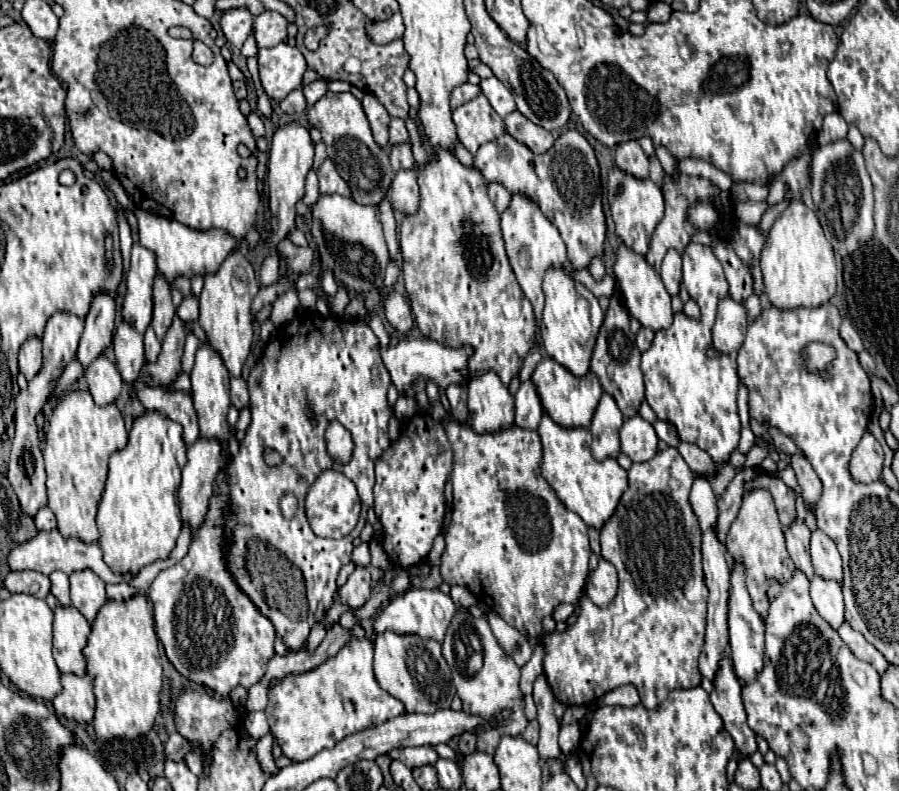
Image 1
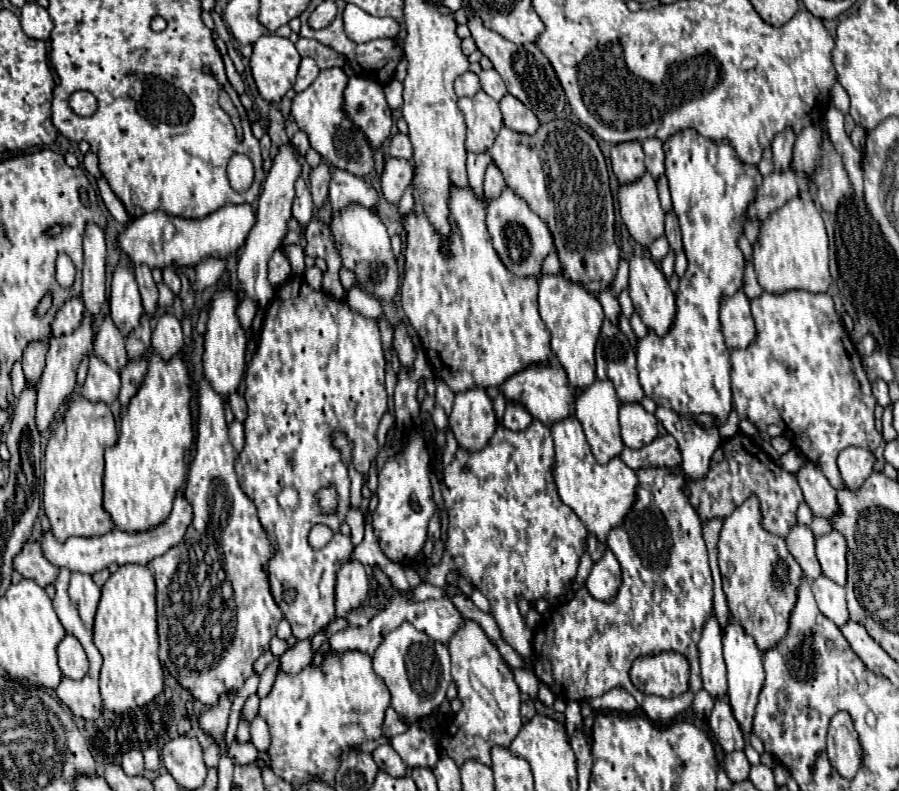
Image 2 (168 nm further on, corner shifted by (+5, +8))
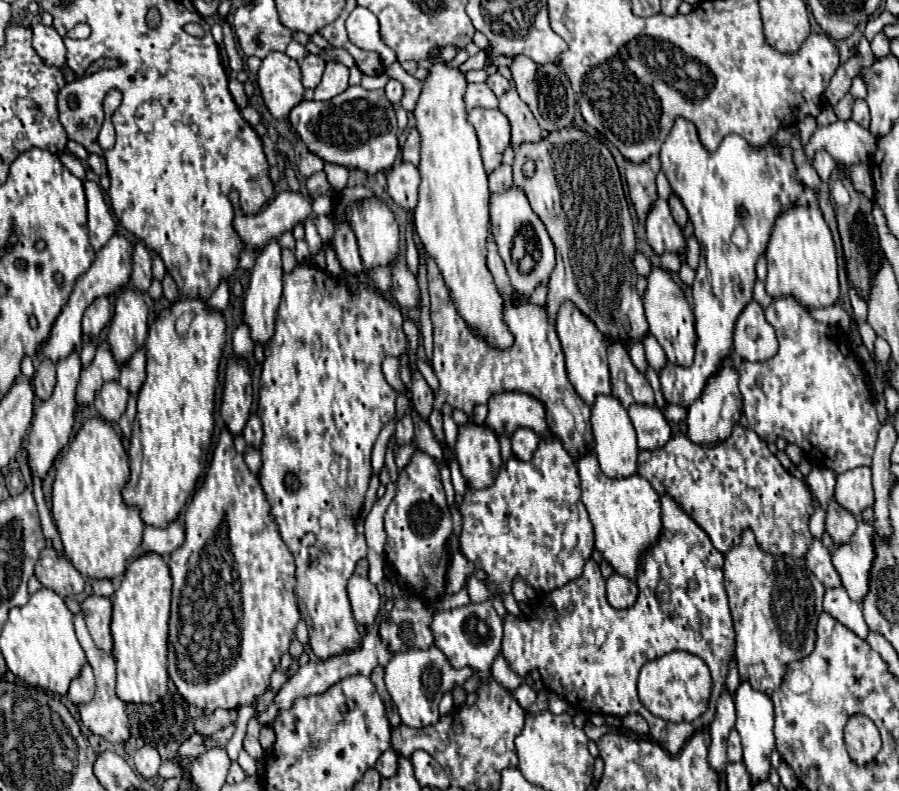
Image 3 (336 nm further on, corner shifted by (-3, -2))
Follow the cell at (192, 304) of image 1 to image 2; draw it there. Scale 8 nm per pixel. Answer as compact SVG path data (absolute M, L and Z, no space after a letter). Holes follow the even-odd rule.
M158 283L158 305L160 307L168 307L172 305L172 299L174 299L174 293L164 285L164 283Z

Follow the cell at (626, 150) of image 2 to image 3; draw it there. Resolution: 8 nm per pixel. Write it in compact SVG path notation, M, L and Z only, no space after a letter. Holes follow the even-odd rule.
M626 161L626 183L638 219L644 221L650 205L656 199L656 175L648 163Z

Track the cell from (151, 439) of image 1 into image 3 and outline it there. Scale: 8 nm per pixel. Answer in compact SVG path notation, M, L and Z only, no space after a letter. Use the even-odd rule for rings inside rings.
M182 299L174 303L170 309L164 309L160 317L150 325L148 339L146 339L146 381L138 393L138 413L132 425L132 439L130 439L130 479L122 487L122 497L126 505L136 507L140 511L140 519L152 527L168 527L180 511L184 509L188 497L196 489L196 481L202 473L200 457L204 449L210 449L212 443L212 429L214 429L214 389L218 381L218 365L224 347L224 319L220 313L208 313L202 301ZM188 311L192 313L190 329L186 339L180 339L174 325L178 317Z

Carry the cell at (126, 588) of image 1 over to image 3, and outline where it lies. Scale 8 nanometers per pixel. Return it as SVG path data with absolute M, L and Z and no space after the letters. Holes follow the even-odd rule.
M102 579L102 581L92 581L92 587L94 587L94 593L98 595L104 595L104 597L110 597L114 593L114 583L108 581L108 579Z

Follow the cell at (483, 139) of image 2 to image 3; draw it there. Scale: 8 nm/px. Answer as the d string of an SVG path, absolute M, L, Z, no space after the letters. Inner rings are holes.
M472 109L468 121L478 133L484 169L492 173L500 167L502 153L510 145L510 123L500 109Z

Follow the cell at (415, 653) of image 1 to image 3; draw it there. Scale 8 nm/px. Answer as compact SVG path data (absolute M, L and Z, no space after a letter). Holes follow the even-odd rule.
M434 645L428 649L410 647L406 651L398 651L392 655L390 663L384 669L384 683L386 683L386 689L392 697L392 701L398 707L402 723L408 727L420 729L420 727L428 727L428 725L438 723L440 699L446 693L454 691L454 687L462 685L472 673L474 671L470 667L462 667L462 669L452 667L452 663L448 663L444 653L440 649L436 649Z

